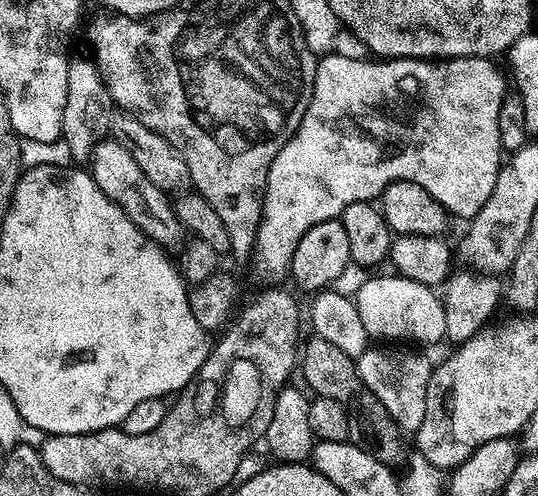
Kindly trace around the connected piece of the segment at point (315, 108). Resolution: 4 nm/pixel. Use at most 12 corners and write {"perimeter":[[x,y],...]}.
{"perimeter":[[493,60],[318,61],[252,262],[419,184],[455,218],[504,161]]}

